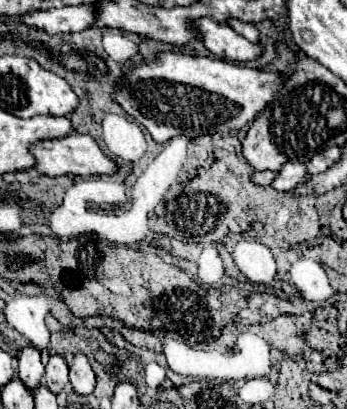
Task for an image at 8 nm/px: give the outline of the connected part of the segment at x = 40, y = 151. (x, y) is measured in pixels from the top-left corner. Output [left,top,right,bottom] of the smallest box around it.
[29,132,117,176]

